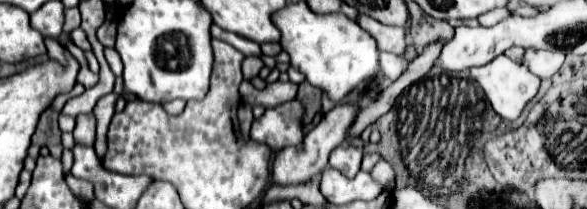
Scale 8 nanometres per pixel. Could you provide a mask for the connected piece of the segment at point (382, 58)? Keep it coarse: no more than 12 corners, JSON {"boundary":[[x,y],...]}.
{"boundary":[[379,53],[381,71],[399,79],[405,71],[403,59],[393,53]]}

